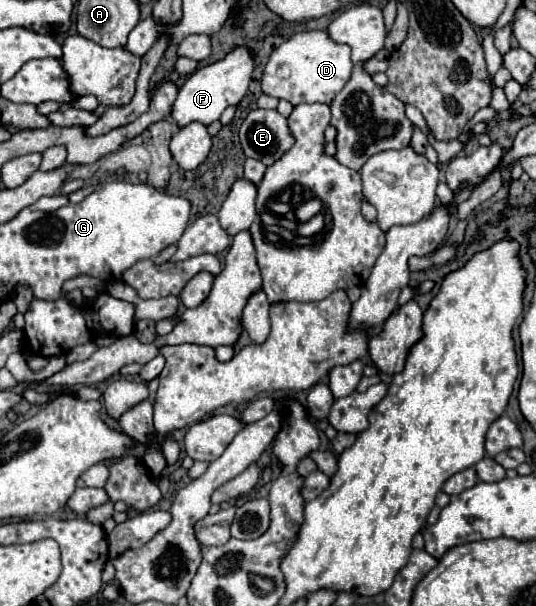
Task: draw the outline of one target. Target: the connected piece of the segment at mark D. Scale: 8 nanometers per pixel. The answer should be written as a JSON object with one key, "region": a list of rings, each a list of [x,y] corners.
{"region":[[[303,30],[285,40],[269,56],[269,62],[261,76],[261,88],[265,94],[289,100],[297,104],[323,102],[329,104],[337,92],[347,84],[351,76],[351,48],[331,40],[327,30]]]}

